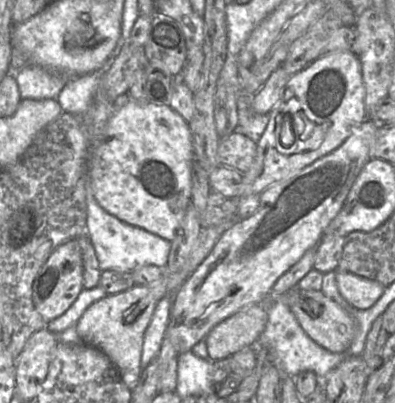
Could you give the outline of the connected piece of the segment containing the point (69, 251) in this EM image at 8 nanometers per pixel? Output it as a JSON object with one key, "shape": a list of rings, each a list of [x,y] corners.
{"shape":[[[77,239],[59,246],[42,267],[33,285],[33,301],[43,320],[49,322],[59,318],[78,299],[83,286],[83,261]]]}

